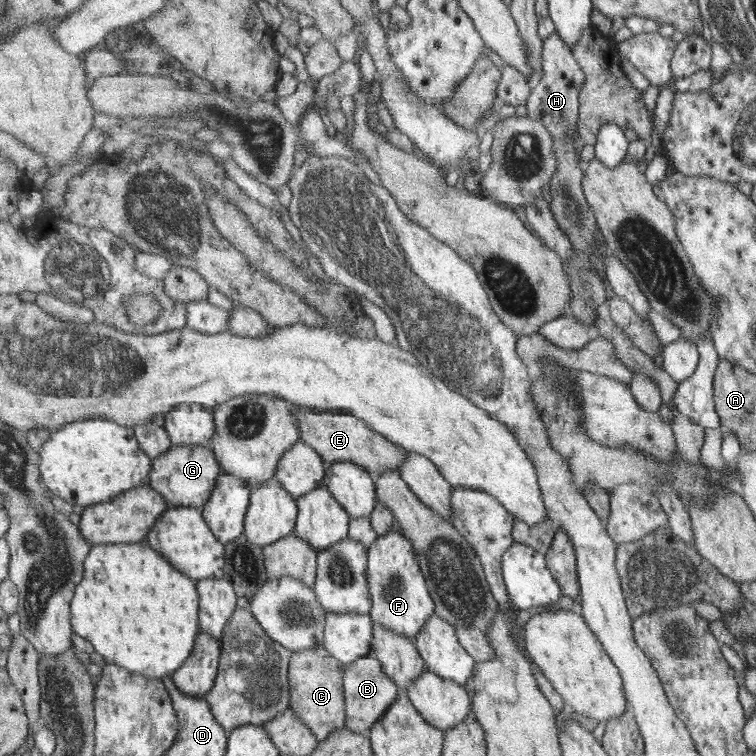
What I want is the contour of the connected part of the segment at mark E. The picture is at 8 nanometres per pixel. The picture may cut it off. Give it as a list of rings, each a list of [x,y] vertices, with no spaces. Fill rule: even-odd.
[[[296,408],[296,414],[300,418],[301,439],[310,444],[327,462],[328,465],[347,461],[364,467],[375,477],[385,474],[387,471],[398,470],[407,460],[407,451],[387,437],[375,432],[374,429],[351,413],[320,412],[315,408]]]

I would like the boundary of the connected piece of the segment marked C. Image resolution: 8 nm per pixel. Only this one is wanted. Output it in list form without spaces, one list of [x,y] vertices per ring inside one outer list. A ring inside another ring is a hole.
[[[323,647],[294,651],[290,659],[290,706],[319,742],[347,724],[345,666]]]

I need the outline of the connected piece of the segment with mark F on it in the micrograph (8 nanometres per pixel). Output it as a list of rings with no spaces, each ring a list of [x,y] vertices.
[[[401,531],[378,535],[368,549],[368,580],[374,608],[370,615],[378,624],[415,640],[435,614],[435,600],[431,597],[427,578],[423,574],[414,544]]]

